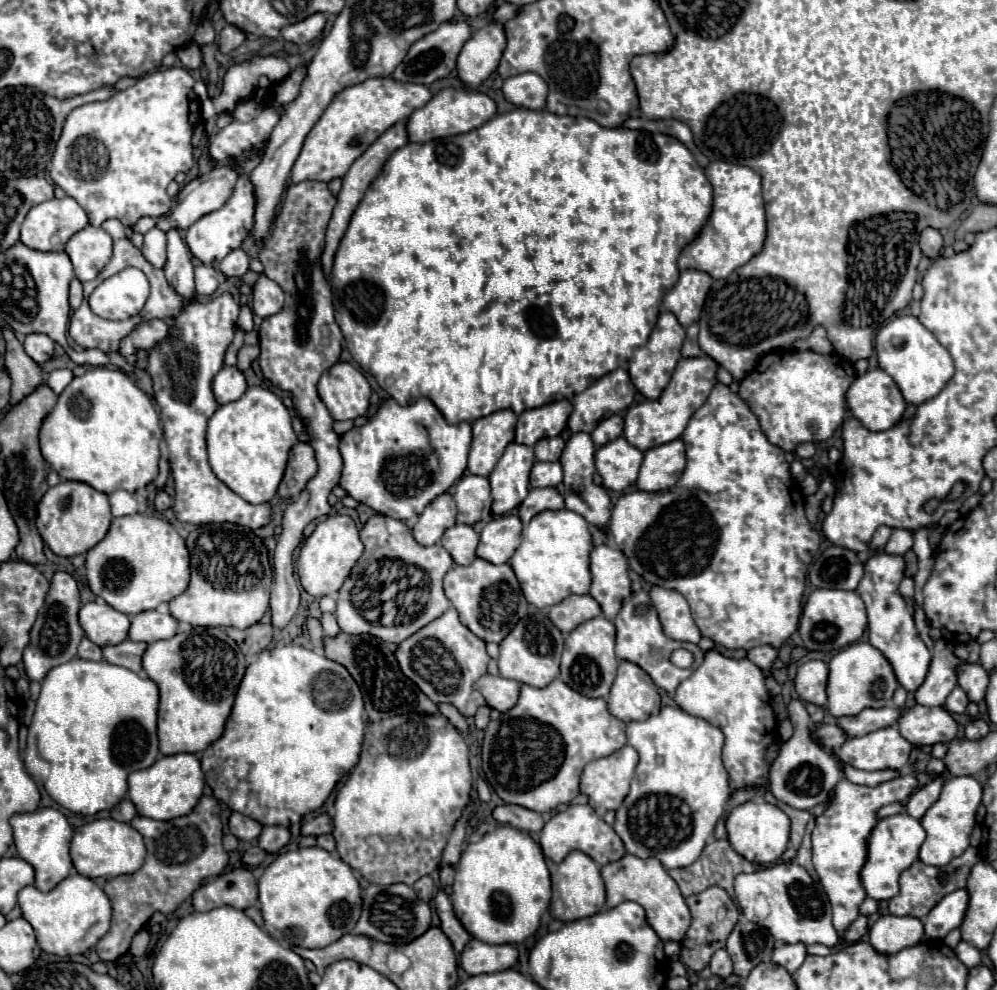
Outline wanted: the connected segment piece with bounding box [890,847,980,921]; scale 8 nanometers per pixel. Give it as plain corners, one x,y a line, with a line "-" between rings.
968,847
966,853
962,853
960,857
956,857
954,861
950,861
944,867
930,867
930,865
924,865
922,861
916,861
910,869
906,869
900,875
900,893
890,899
890,913
898,915
898,917
910,915
910,917
918,917
920,921
924,921
926,915
932,911
932,907
944,895
948,895
960,887
966,887
966,877
970,875
970,869
978,861
980,861
980,855
978,855
978,849
974,849
974,847

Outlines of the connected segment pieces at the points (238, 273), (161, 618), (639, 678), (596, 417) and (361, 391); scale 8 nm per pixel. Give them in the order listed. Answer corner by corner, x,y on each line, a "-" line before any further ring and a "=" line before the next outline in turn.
234,249
230,251
218,265
218,269
226,275
226,277
242,277
248,271
248,255
242,249
=
156,609
132,615
130,621
132,621
128,631
130,641
154,643
160,639
170,639
178,631
178,621
170,613
160,613
=
630,661
618,665
618,675
610,689
608,711
624,723
646,721
660,711
660,695
650,675
=
618,367
614,373
608,373
606,377
600,377
598,381
594,381
594,385
590,385
590,389
584,389
582,393
576,395
574,399
574,411
568,419
568,427
572,433
592,433
594,427
604,419
604,417
610,417
610,415
616,415
616,413
622,413
628,409
628,405
632,403
634,399
634,385
628,377
628,371
624,367
=
336,363
318,381
320,399
326,403
332,419
356,419
368,413
370,383
350,363

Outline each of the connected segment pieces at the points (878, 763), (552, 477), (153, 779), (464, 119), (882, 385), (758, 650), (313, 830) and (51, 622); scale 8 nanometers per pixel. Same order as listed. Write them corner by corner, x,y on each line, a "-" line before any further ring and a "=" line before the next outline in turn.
896,725
872,731
864,737
848,739
838,749
838,757
862,771
902,769
908,763
912,745
900,735
=
536,461
530,473
530,487
556,487
562,481
560,461
540,463
=
178,753
160,757
150,769
140,769
130,773
128,777
128,795
136,805
138,813
150,819
176,819
194,809
202,791
204,791
204,773
200,769
200,761
192,753
=
446,87
438,91
424,107
416,109
410,115
408,135
410,135
410,141
416,141
416,143
424,143
424,141
432,141
432,139
448,137
448,135
460,135
484,125
494,115
496,115
496,103
486,93
=
882,369
866,371
864,375
856,377
856,381
850,385
850,389
846,393
846,399
848,399
850,413
856,419
860,419
860,423
870,431
886,431
890,427
894,427
902,419
904,409
906,409
906,401
902,397
898,385
=
760,645
748,651
748,659
754,665
758,665
762,671
768,671
774,665
774,661
778,659
778,649
774,649
772,645
=
320,813
318,817
314,817
302,825
302,835
318,837
324,833
332,833
332,817
328,813
=
58,571
50,581
50,589
46,593
44,607
38,611
36,623
30,631
30,643
24,649
24,671
30,681
42,681
46,673
54,665
62,665
62,661
70,661
76,657
76,647
84,637
84,629
78,623
80,611
80,591
72,575

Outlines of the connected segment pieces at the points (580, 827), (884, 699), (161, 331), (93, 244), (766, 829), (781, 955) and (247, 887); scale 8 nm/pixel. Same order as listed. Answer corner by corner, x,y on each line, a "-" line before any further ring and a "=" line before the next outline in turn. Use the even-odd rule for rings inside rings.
570,805
568,809
556,813
544,825
544,829
540,833
540,847
542,847
544,855
548,859
552,859
554,863
560,863
574,849
590,855
600,867
606,865
606,863
618,861
626,855
622,839
618,837
618,833
614,833
614,827
608,825
602,817
598,817
594,813
594,809
590,809
590,805
=
854,643
846,649
840,649
830,659
830,677
828,677
828,711
834,717
858,715
866,707
886,707
892,701
892,695
898,687
898,679
894,675
888,659
870,643
=
150,319
144,323
138,323
132,333
128,333
120,341
120,355
134,365
138,351
150,351
158,341
162,341
168,335
168,325
162,319
=
88,225
70,237
66,253
80,281
94,279
112,257
112,237
102,229
=
748,801
748,803
734,807
732,813
728,815
726,829
728,829
728,839
730,839
732,847
744,859
748,859
752,863
774,863
786,851
786,845
790,839
790,819
786,817
786,813
782,809
778,809
776,805
766,803
766,801
758,801
758,803
=
780,943
776,945
774,949
774,955
772,955
772,961
782,965
784,969
788,969
790,973
794,973
806,959
806,945
804,943
794,943
794,945
788,945
788,943
=
232,869
220,877
208,881
192,895
192,905
196,911
210,911
222,905
234,909
246,909
258,903
258,893
254,887
254,877
248,869

